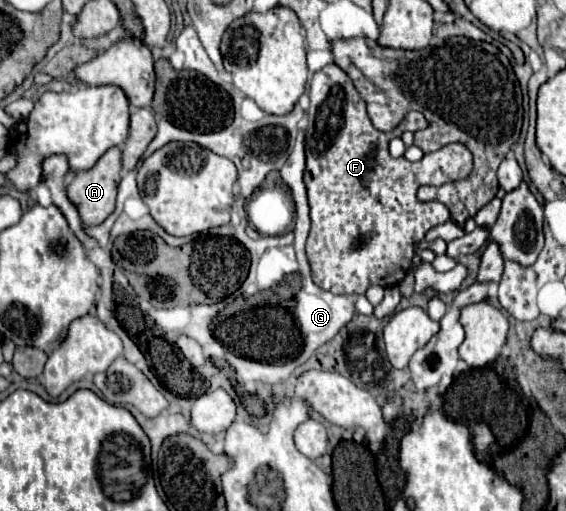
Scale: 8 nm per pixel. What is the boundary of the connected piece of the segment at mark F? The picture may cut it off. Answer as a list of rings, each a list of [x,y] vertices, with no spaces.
[[[335,63],[323,67],[313,75],[309,85],[309,99],[309,125],[305,131],[305,187],[311,217],[311,231],[307,237],[307,261],[311,265],[313,281],[321,289],[335,295],[365,295],[371,285],[393,287],[409,271],[415,249],[419,241],[425,239],[425,233],[451,217],[449,209],[439,201],[421,203],[417,199],[417,189],[421,185],[443,185],[467,177],[473,169],[471,151],[461,143],[451,143],[436,152],[424,154],[422,159],[416,162],[405,157],[391,157],[389,141],[393,137],[399,137],[403,131],[415,133],[425,129],[429,121],[423,117],[423,113],[409,111],[393,133],[377,131],[371,125],[365,101],[353,87],[349,75],[341,71]]]

